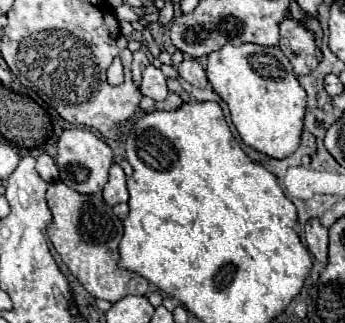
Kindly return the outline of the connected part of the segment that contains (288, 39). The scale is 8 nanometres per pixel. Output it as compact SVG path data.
M285 18L281 22L279 48L293 64L293 70L297 76L309 74L319 64L313 34L301 22L297 22L293 18Z

